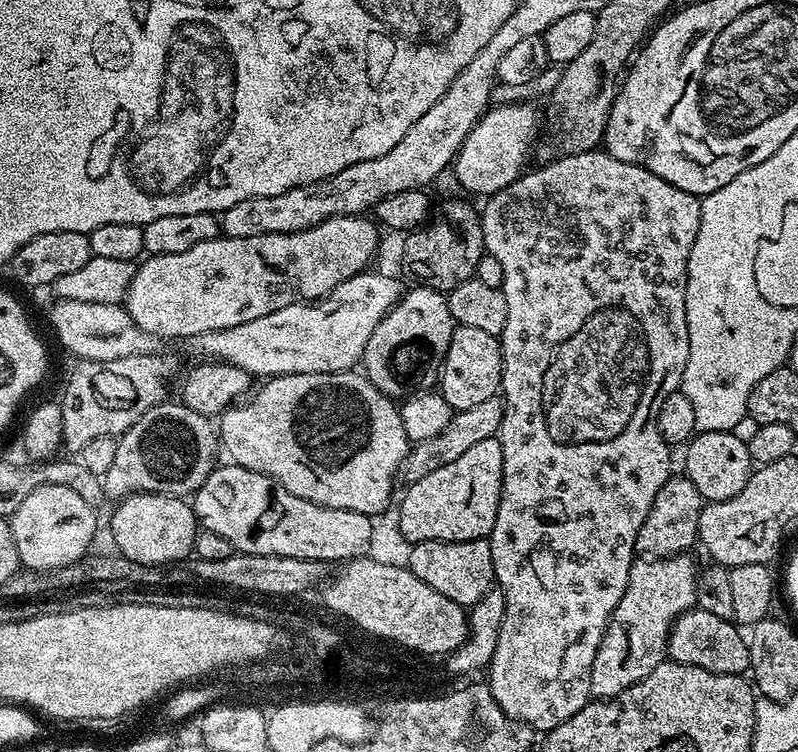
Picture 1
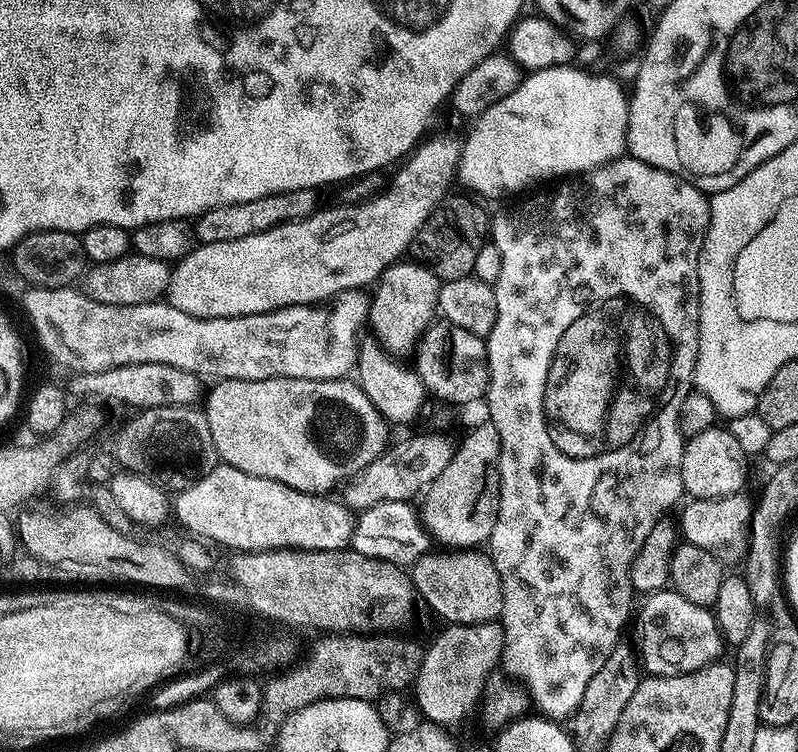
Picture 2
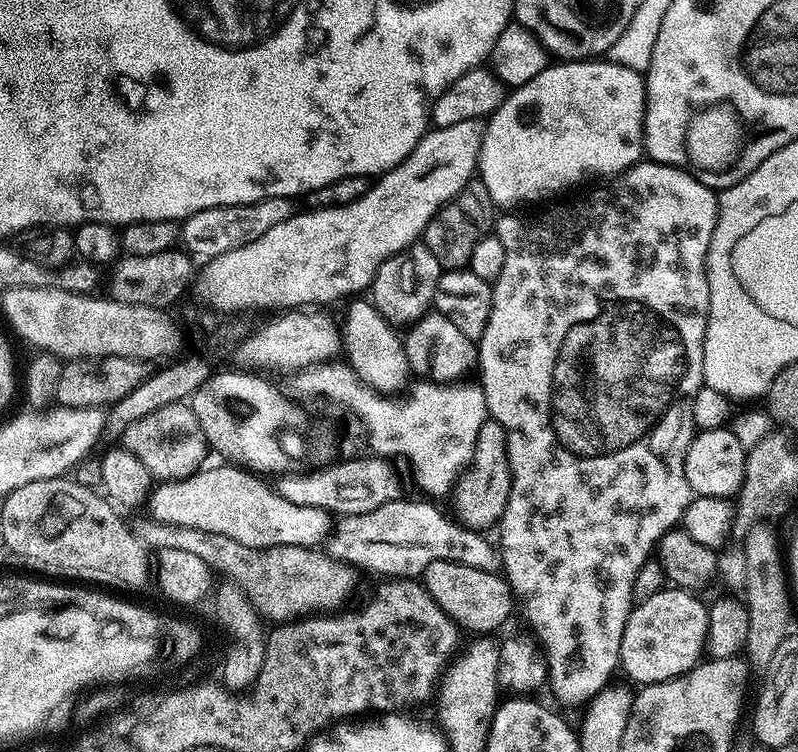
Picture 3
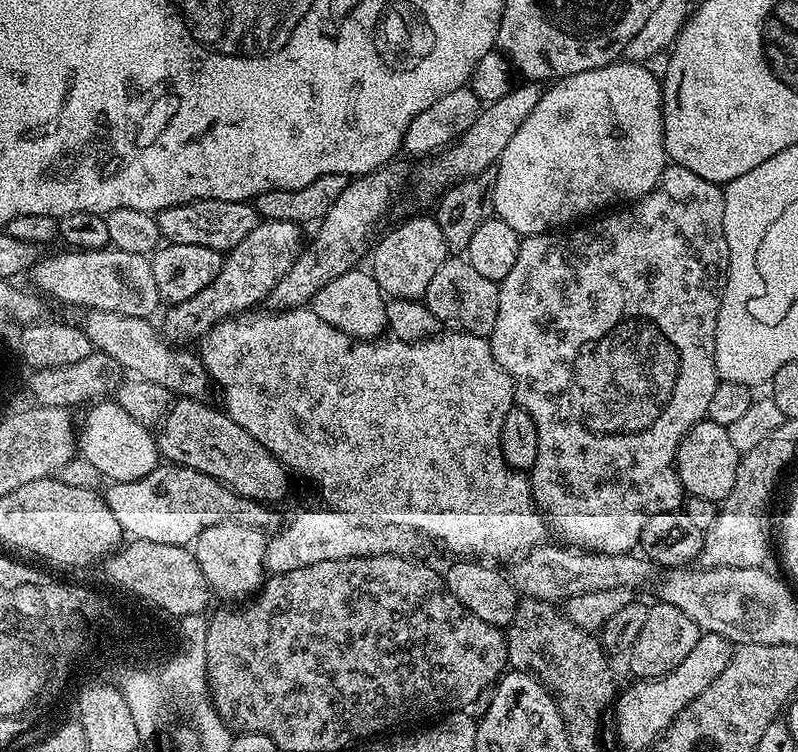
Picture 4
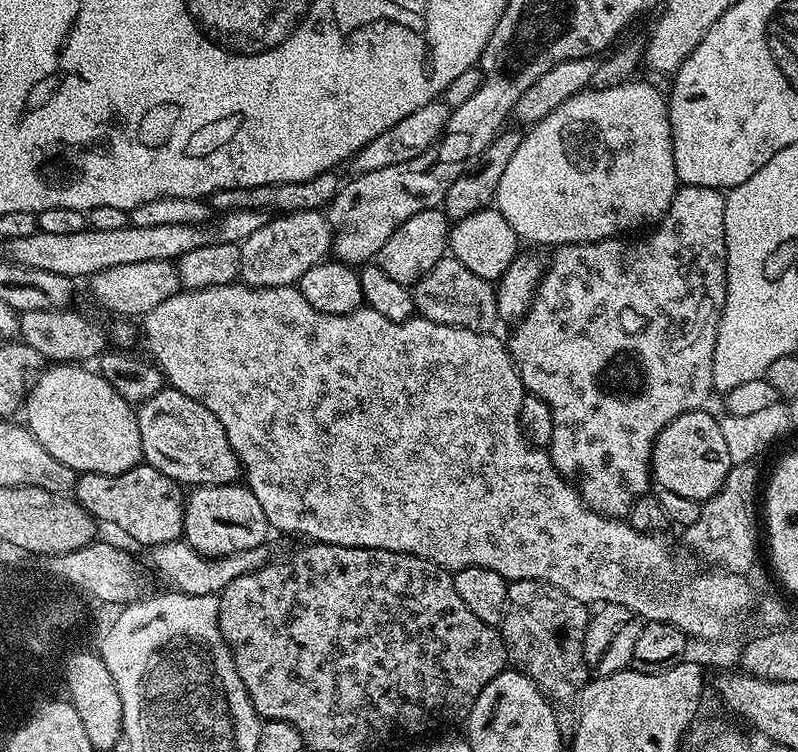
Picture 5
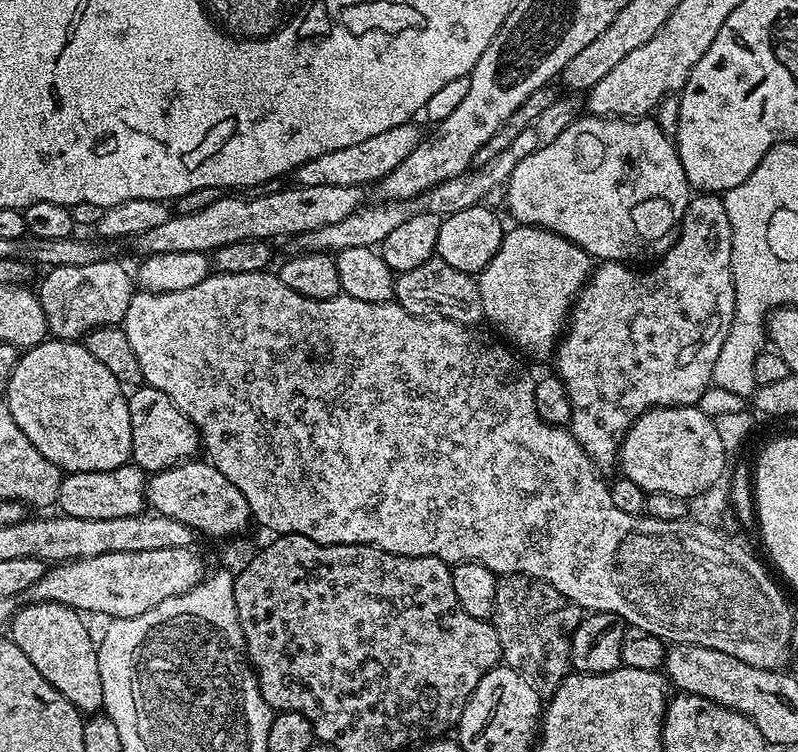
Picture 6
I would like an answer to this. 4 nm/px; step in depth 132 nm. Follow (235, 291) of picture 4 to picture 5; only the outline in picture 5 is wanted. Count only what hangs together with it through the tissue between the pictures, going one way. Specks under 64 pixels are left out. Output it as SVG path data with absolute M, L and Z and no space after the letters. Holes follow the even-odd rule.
M320 210L290 212L265 219L261 228L239 243L242 254L239 279L250 288L286 288L295 285L302 274L310 270L310 266L321 263L331 253L332 237L332 225Z

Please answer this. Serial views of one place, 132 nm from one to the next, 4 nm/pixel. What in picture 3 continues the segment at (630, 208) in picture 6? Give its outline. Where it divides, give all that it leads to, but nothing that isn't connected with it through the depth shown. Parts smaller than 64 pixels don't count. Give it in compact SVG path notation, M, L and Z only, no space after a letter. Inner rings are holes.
M589 58L586 60L570 60L567 62L552 62L541 73L520 87L513 87L505 95L504 100L498 106L498 110L492 113L484 132L484 142L480 151L480 162L478 165L478 180L484 183L488 191L487 199L497 204L500 210L516 210L519 204L536 204L539 200L548 200L575 184L580 184L584 176L608 176L615 178L627 168L641 163L644 151L644 111L648 105L648 90L646 80L639 71L628 69L624 65L612 63L607 58Z

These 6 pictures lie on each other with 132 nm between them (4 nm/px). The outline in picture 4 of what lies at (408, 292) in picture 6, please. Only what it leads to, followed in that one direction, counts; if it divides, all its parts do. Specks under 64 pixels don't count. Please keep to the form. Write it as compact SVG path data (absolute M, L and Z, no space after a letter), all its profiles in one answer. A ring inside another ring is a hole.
M452 254L446 262L442 262L442 266L438 266L438 274L430 278L430 286L426 286L422 303L445 329L488 338L494 330L494 322L498 322L499 293L497 281L478 274L478 270L474 270L463 255Z

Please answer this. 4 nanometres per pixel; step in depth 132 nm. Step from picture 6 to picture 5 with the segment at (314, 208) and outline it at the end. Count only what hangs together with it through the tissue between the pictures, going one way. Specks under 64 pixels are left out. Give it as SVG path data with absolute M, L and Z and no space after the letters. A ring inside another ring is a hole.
M250 209L225 211L216 224L216 236L211 227L187 224L186 226L134 226L129 223L122 230L98 230L83 228L78 234L46 234L35 232L30 238L14 238L3 245L3 255L14 264L21 264L34 270L50 270L62 278L84 276L90 278L93 273L108 270L110 266L126 266L126 262L175 262L182 254L198 250L207 244L239 244L250 238L266 219L263 211Z

